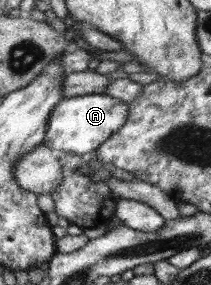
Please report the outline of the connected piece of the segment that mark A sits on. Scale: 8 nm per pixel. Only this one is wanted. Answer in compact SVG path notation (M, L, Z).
M106 94L83 95L63 99L50 117L50 125L43 145L51 150L83 156L103 145L113 133L117 133L127 121L129 104Z

